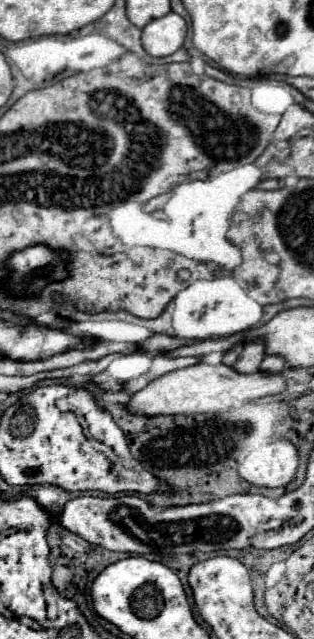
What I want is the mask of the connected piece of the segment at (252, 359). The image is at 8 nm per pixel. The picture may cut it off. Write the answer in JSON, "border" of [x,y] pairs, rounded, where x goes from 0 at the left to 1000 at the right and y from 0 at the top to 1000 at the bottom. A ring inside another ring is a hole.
{"border":[[[822,531],[822,537],[771,537],[758,565],[745,568],[745,577],[764,584],[803,584],[822,581],[834,562],[841,562],[841,549],[847,543],[834,543],[834,531]]]}

